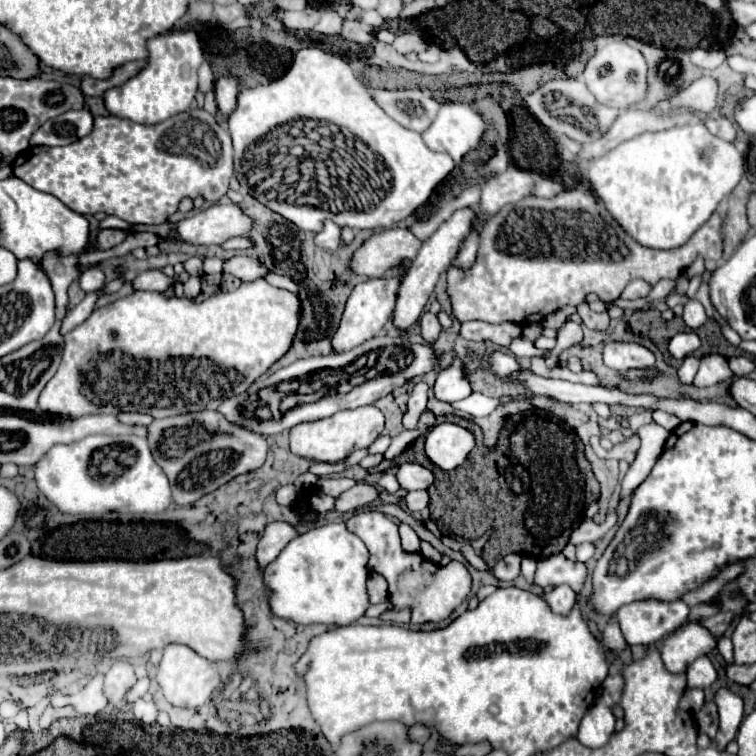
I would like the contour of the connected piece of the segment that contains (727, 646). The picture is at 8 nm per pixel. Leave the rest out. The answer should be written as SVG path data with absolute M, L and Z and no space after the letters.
M721 637L717 649L719 649L719 653L723 655L725 663L731 665L731 663L733 663L733 643L731 643L731 639L729 639L729 637Z

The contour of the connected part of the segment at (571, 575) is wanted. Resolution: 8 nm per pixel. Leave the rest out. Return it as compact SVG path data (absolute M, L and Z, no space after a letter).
M563 553L541 559L537 563L535 585L539 585L541 589L557 587L557 585L569 585L575 593L579 593L585 585L585 579L587 579L585 563L571 561Z

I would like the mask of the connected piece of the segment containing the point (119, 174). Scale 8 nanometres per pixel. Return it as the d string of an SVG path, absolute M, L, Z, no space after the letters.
M203 109L183 111L157 125L139 125L129 119L109 115L95 117L93 131L81 141L65 147L29 147L21 157L15 157L13 175L37 191L55 195L69 209L81 215L105 211L107 215L115 215L127 223L161 223L177 211L183 197L195 199L197 195L203 195L209 201L217 201L227 193L229 179L233 175L233 147L229 133Z

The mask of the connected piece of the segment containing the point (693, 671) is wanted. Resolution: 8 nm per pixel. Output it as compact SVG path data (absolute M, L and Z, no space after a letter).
M707 655L697 657L689 667L687 667L687 687L699 687L705 689L711 683L717 681L717 671Z

